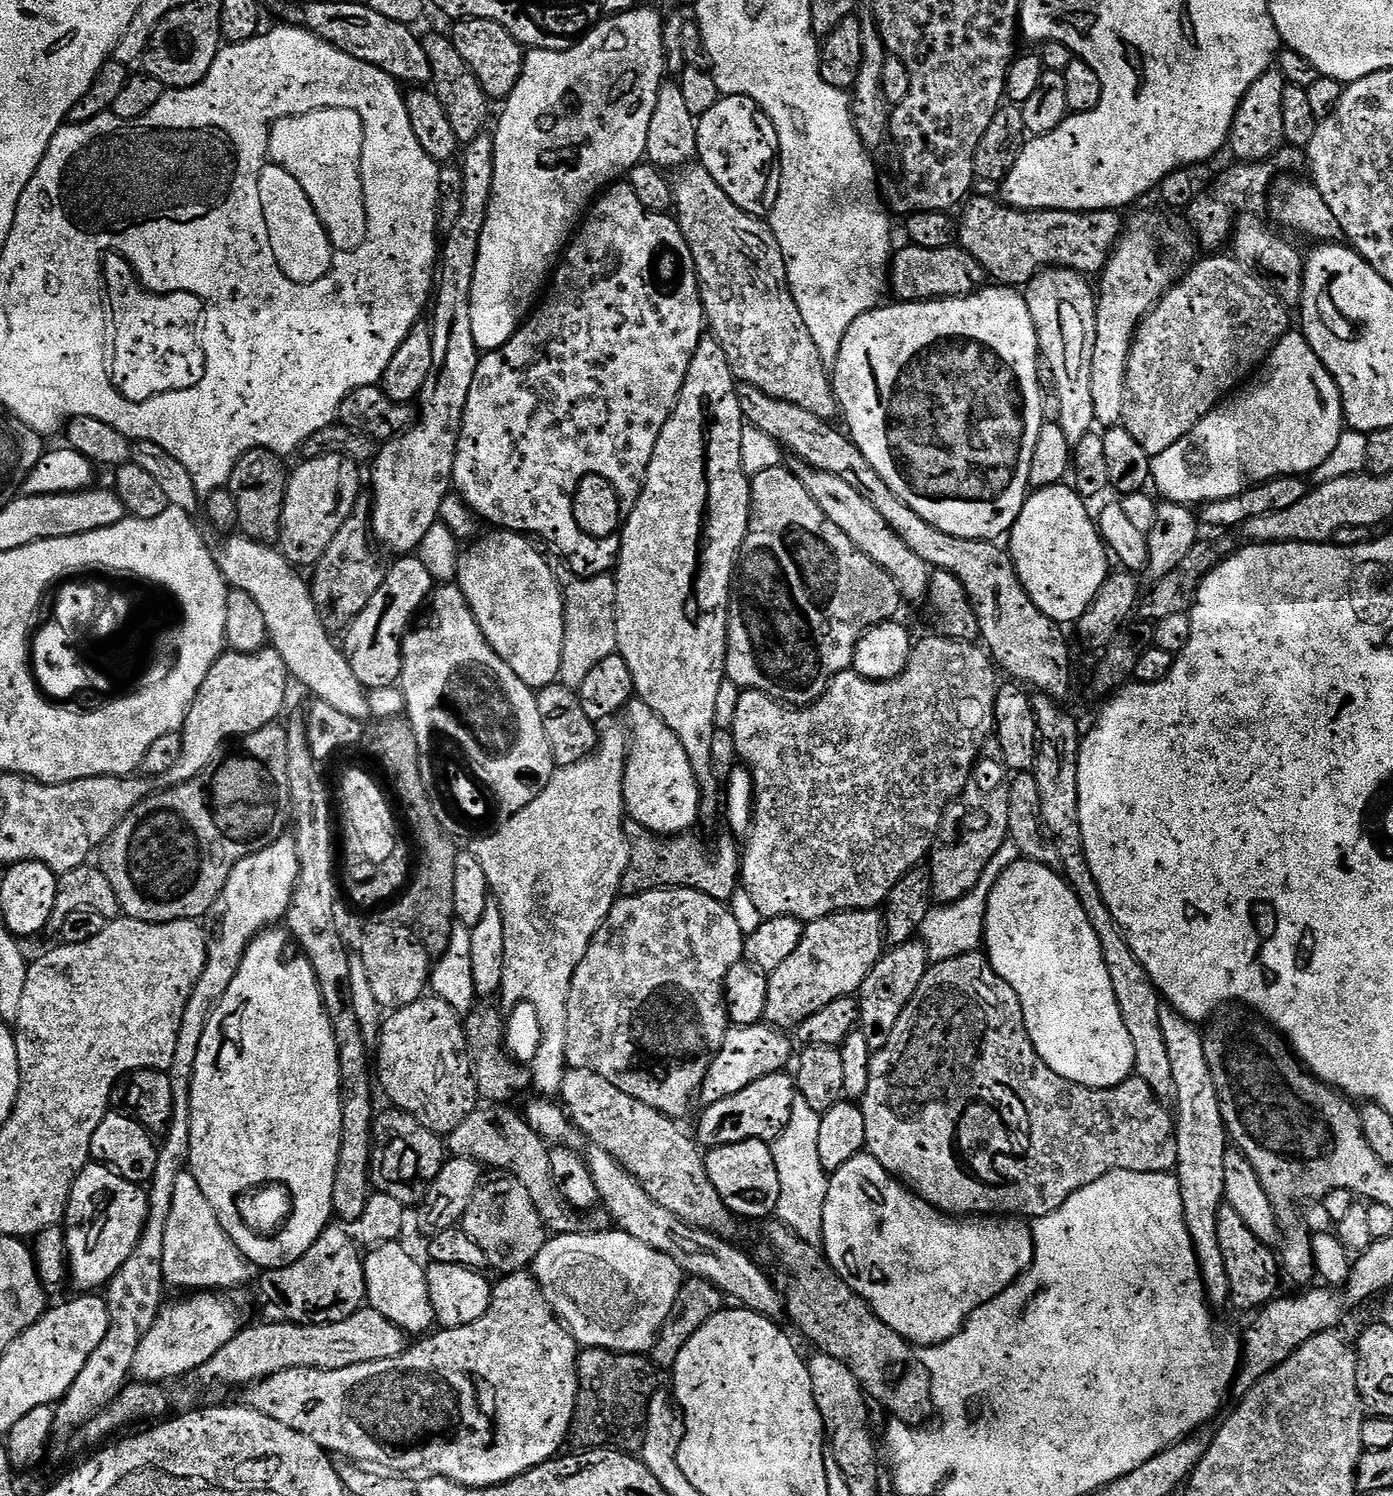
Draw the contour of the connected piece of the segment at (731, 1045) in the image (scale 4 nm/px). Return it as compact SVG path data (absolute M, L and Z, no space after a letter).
M766 1022L729 1027L722 1050L714 1058L704 1079L704 1085L700 1087L699 1099L704 1099L705 1105L722 1102L723 1098L738 1094L754 1081L771 1073L783 1071L792 1056L793 1041L787 1036L789 1035L783 1029L775 1029Z

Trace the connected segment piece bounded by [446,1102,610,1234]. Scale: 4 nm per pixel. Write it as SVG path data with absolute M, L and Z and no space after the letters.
M484 1102L472 1111L462 1122L454 1126L454 1130L447 1133L446 1148L452 1156L475 1160L481 1166L489 1164L492 1168L501 1168L501 1173L513 1176L522 1186L526 1186L526 1191L530 1193L530 1198L534 1201L534 1206L538 1206L538 1214L544 1220L544 1226L552 1234L563 1234L566 1232L607 1232L610 1228L609 1215L604 1210L592 1210L581 1215L579 1211L573 1210L565 1204L560 1197L560 1191L552 1183L552 1171L550 1170L550 1148L546 1141L535 1132L528 1124L521 1113L508 1108L504 1102Z

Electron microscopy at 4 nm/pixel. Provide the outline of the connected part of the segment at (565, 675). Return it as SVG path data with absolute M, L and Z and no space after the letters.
M611 575L593 576L579 581L580 588L567 589L564 601L564 637L559 683L573 690L582 686L590 670L606 658L617 655L616 650L616 582Z

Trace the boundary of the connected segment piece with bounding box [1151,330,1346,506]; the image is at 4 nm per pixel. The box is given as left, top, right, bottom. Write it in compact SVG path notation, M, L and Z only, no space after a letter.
M1289 330L1289 332L1272 347L1271 354L1264 359L1264 363L1260 365L1255 375L1253 375L1239 391L1229 395L1227 399L1217 404L1210 414L1206 414L1206 418L1202 418L1198 422L1198 426L1194 426L1194 430L1190 430L1190 434L1186 434L1186 438L1174 442L1174 446L1170 446L1170 450L1162 450L1162 454L1152 457L1151 483L1154 485L1154 488L1156 484L1157 490L1164 495L1163 499L1165 501L1174 504L1200 506L1209 500L1221 500L1222 498L1239 496L1245 488L1265 480L1275 480L1278 476L1304 476L1305 474L1312 474L1316 468L1326 462L1331 452L1338 446L1339 438L1341 433L1345 431L1345 428L1344 407L1340 401L1340 391L1334 382L1334 378L1326 370L1326 366L1322 366L1318 354L1314 354L1314 350L1308 345L1308 340L1305 338L1303 331Z

